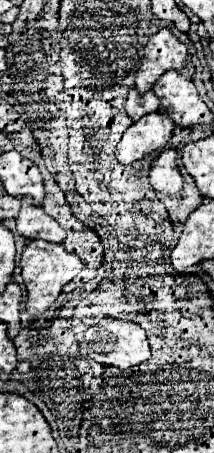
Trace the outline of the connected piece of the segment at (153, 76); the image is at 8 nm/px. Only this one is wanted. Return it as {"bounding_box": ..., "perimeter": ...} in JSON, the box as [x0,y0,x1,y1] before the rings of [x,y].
{"bounding_box":[136,28,196,92],"perimeter":[[[162,28],[148,40],[144,48],[142,66],[136,74],[136,90],[148,92],[168,70],[178,70],[186,78],[192,78],[196,72],[188,48],[168,28]]]}

